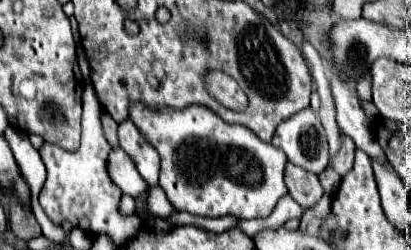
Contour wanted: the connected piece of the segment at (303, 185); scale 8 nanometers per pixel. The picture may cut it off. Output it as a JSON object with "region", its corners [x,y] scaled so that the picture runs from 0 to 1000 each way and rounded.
{"region":[[[706,648],[696,656],[691,680],[691,724],[701,752],[701,776],[720,808],[735,812],[735,828],[745,840],[766,820],[788,776],[769,696]]]}

